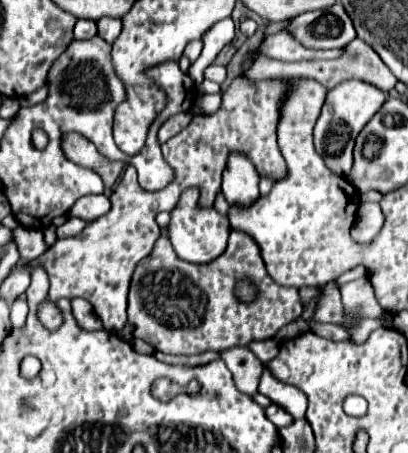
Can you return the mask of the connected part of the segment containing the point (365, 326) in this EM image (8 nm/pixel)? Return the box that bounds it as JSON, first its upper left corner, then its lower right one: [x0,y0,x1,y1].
[351,318,381,342]

